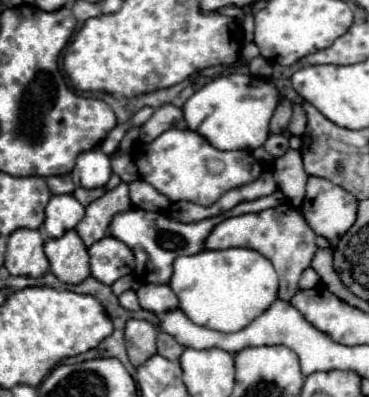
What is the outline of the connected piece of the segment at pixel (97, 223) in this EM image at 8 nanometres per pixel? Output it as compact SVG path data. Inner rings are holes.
M120 183L116 189L104 193L100 199L86 207L86 217L78 223L76 231L82 237L84 245L90 247L94 241L100 241L108 235L110 221L114 215L132 209L132 201L128 197L128 185Z

